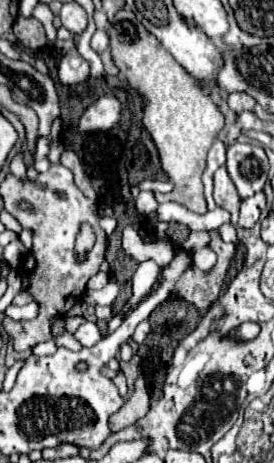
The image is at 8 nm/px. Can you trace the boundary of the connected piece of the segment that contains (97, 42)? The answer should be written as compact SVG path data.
M95 31L93 39L91 39L91 47L97 51L97 53L103 53L107 47L109 47L109 37L105 31Z

